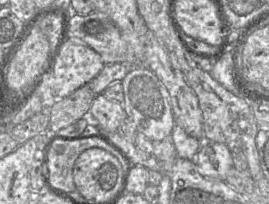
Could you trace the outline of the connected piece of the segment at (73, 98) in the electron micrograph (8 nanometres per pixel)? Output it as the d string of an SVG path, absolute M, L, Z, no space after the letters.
M88 84L66 97L56 97L56 102L50 107L48 130L57 133L88 115L94 98Z

